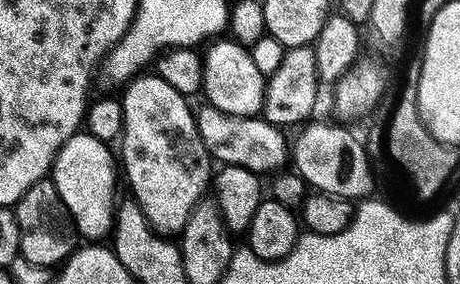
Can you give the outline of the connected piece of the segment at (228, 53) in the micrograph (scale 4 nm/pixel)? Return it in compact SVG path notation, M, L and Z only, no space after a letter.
M219 38L203 56L202 95L219 111L220 117L249 118L259 116L267 97L268 73L251 57L252 49L234 38Z

